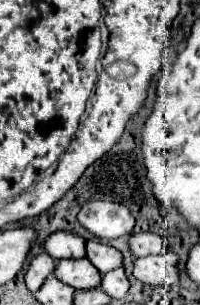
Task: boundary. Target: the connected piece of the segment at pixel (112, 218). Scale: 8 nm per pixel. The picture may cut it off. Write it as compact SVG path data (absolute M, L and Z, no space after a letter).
M92 199L82 205L76 219L92 235L96 235L98 239L104 239L104 241L124 237L124 235L132 233L132 229L134 229L134 219L132 219L132 213L128 211L128 207L114 203L114 201Z

